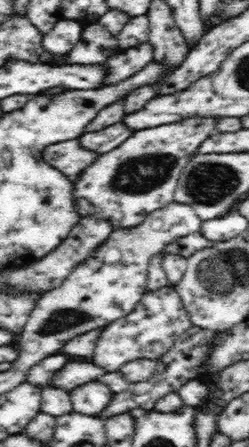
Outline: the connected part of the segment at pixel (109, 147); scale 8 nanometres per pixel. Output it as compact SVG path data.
M120 122L104 128L104 130L82 134L78 139L82 147L101 155L118 148L124 140L130 138L134 131L134 129L130 129L126 124Z

